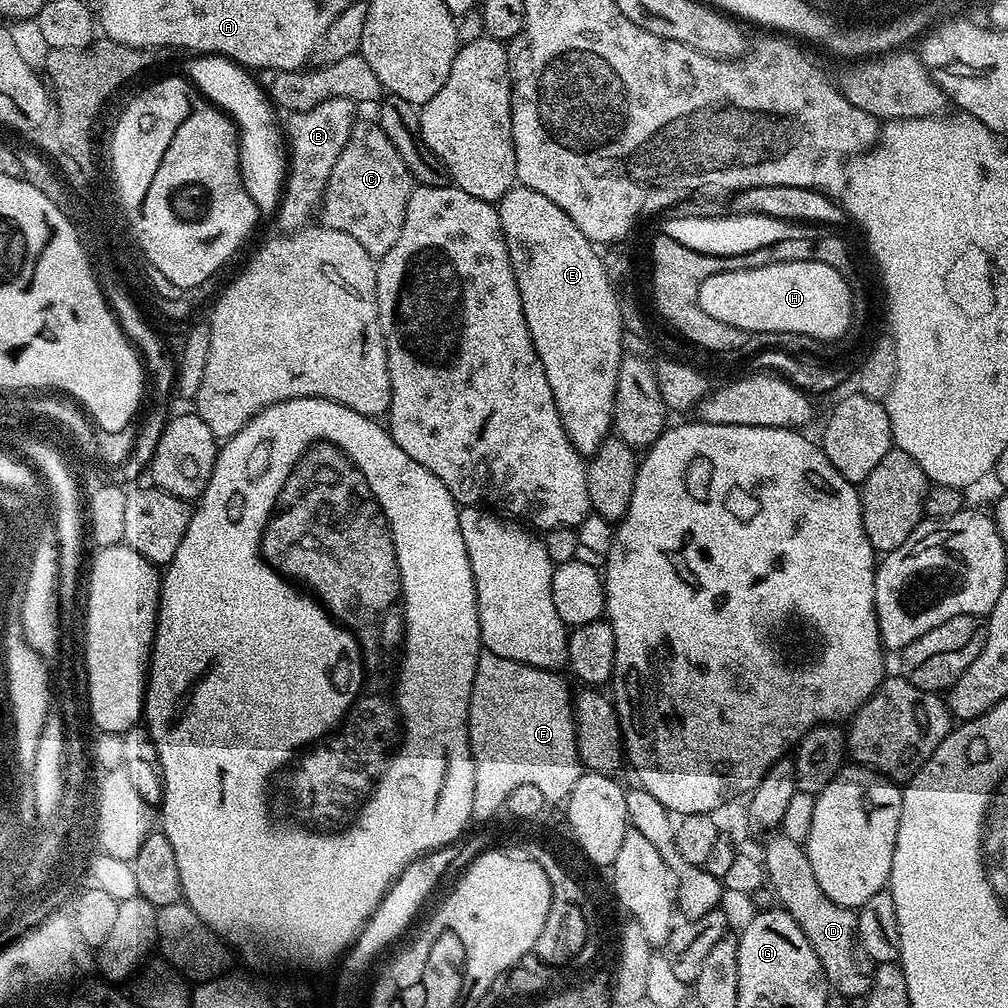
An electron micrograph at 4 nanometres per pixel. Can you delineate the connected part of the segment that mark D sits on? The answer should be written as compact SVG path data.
M779 830L773 831L772 836L764 844L762 865L766 873L767 883L772 883L776 891L779 907L802 926L810 946L814 946L814 954L824 967L824 976L829 985L836 988L844 996L857 996L863 998L868 995L872 979L876 973L876 964L862 950L862 942L858 934L857 909L838 906L838 902L830 902L822 886L818 886L818 877L810 866L810 858L805 845L786 838L786 834Z

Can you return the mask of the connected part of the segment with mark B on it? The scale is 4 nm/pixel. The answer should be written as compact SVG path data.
M334 98L313 104L304 112L293 112L286 120L286 152L288 171L284 195L280 207L275 213L274 221L281 233L297 232L299 228L309 227L308 220L317 215L320 202L324 198L326 182L330 178L330 170L334 170L334 162L338 162L338 154L346 146L352 128L358 122L358 105L355 100Z

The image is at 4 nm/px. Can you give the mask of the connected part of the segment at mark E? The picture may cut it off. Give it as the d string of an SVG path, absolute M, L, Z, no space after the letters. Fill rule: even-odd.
M512 187L498 201L498 211L506 250L510 254L522 298L522 310L526 314L526 326L530 330L534 350L546 370L546 382L550 382L550 394L554 394L560 421L577 452L585 458L591 457L613 431L614 394L620 361L626 352L624 324L620 321L618 302L612 283L608 281L601 253L597 245L588 240L574 222L570 222L566 210L554 206L554 202L550 202L546 194L538 194L538 190Z

